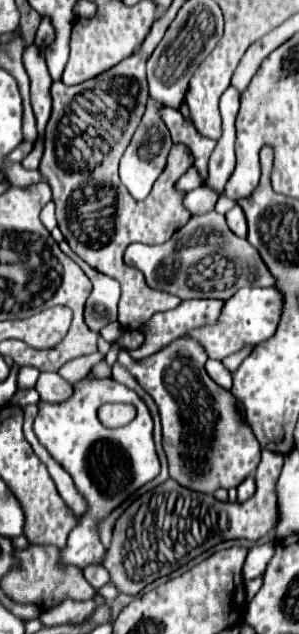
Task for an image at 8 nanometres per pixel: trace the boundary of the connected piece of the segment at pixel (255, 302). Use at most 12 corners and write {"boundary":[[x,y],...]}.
{"boundary":[[275,287],[239,289],[217,325],[189,331],[221,361],[269,339],[283,311]]}

